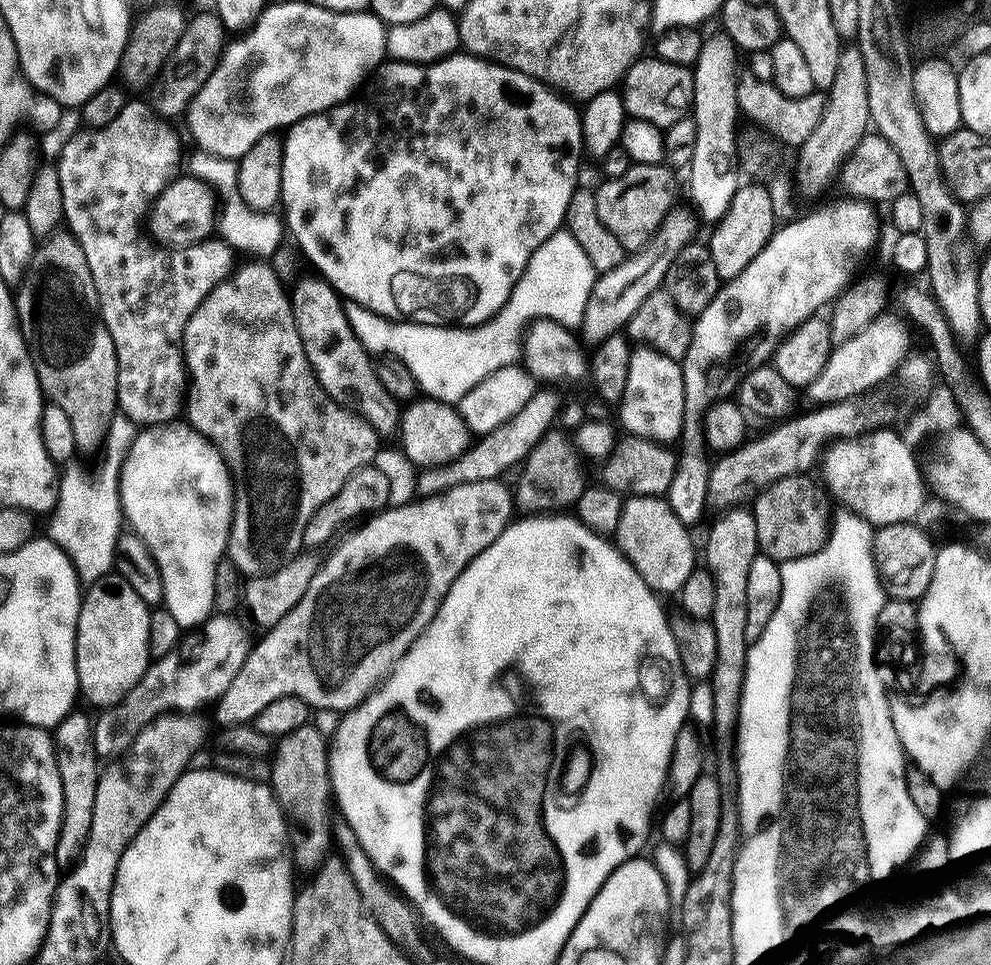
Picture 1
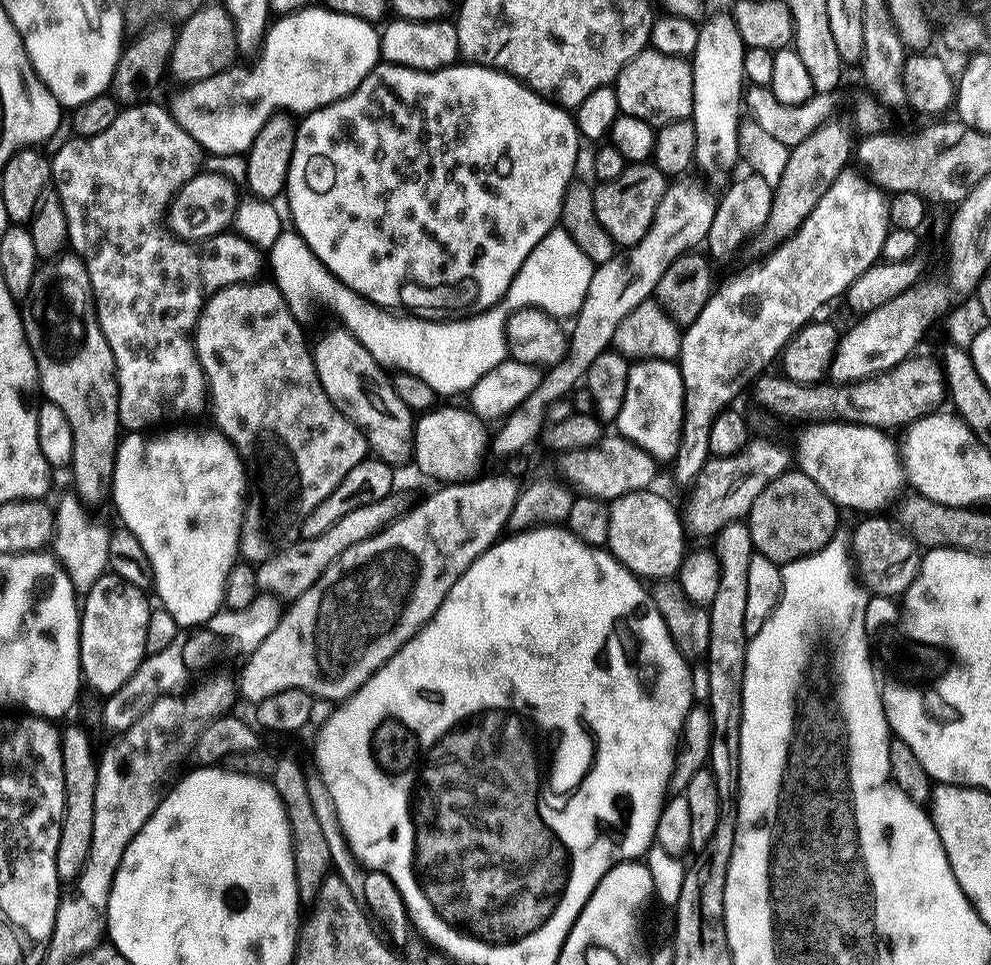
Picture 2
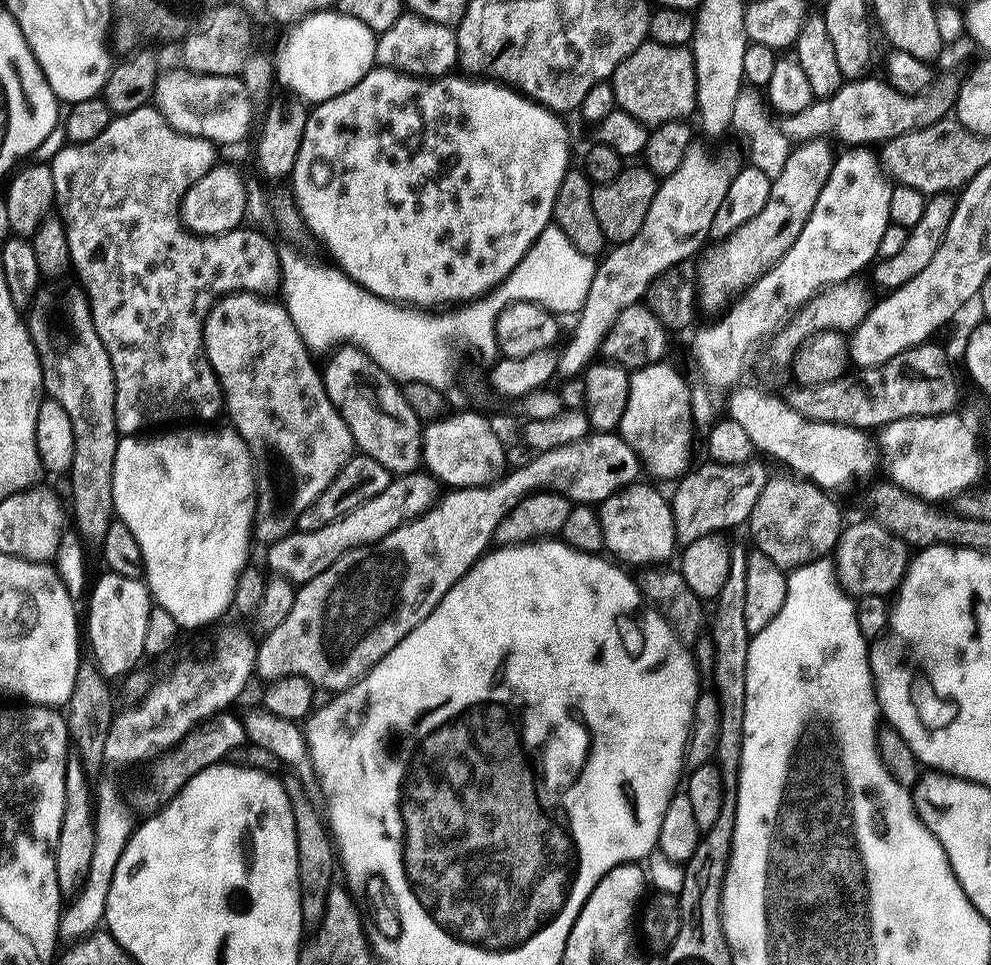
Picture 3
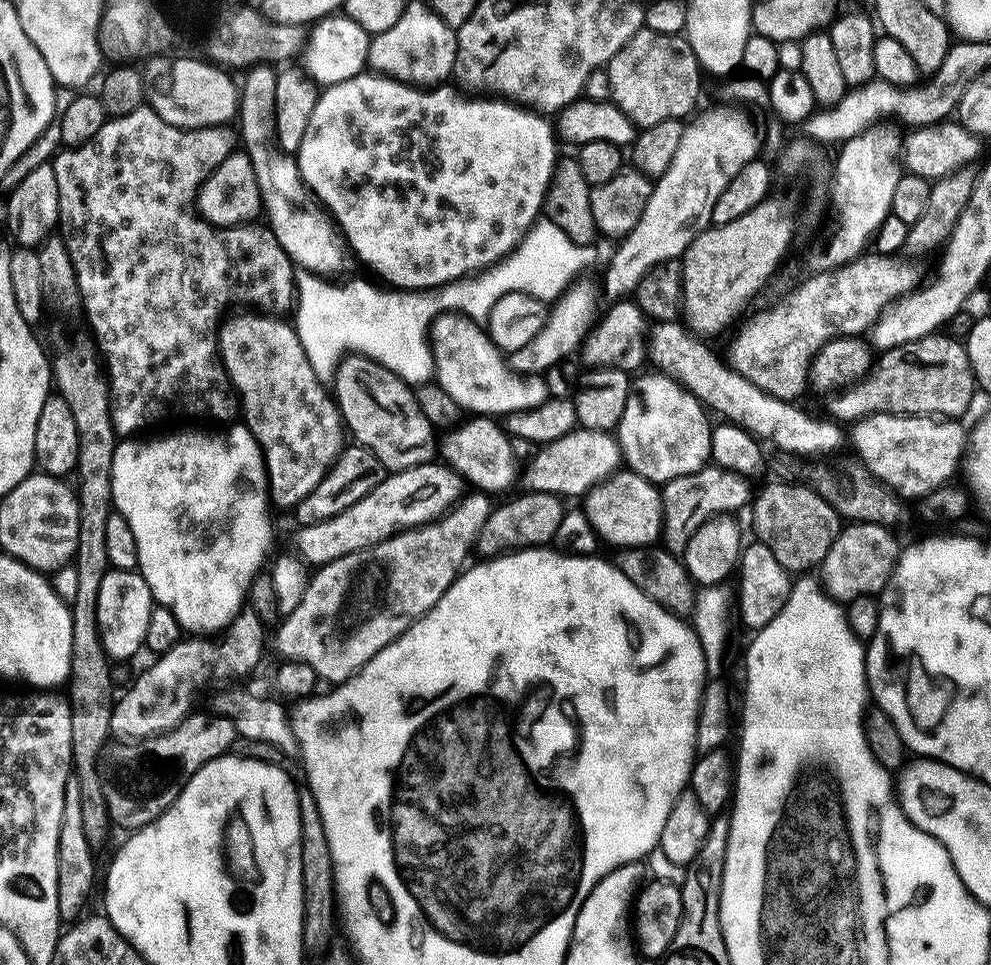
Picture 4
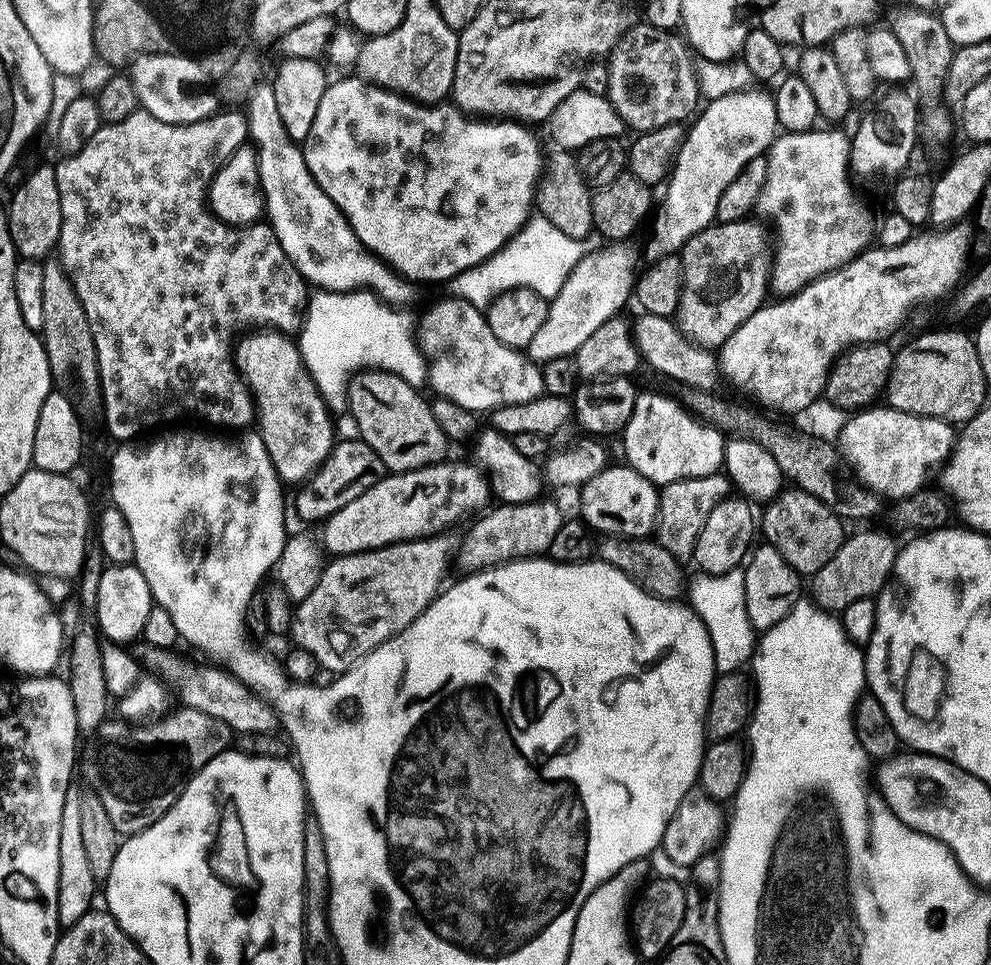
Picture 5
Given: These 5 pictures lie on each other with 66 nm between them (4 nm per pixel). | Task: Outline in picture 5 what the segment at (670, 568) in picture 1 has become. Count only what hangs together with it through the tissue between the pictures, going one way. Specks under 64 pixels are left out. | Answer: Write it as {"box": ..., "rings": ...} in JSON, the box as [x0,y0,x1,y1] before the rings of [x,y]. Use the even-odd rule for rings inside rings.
{"box":[579,463,660,537],"rings":[[[619,463],[613,468],[601,467],[582,485],[579,515],[589,529],[597,528],[609,537],[647,537],[655,527],[656,510],[660,505],[657,485],[629,468],[627,463]]]}

